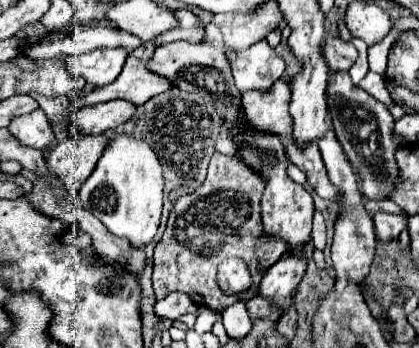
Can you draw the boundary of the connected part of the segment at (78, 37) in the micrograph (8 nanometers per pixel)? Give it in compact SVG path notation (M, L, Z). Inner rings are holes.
M111 27L88 28L71 34L70 40L73 42L71 49L72 55L79 55L90 52L98 48L125 47L131 51L138 48L143 41L137 36L122 30L114 30Z

